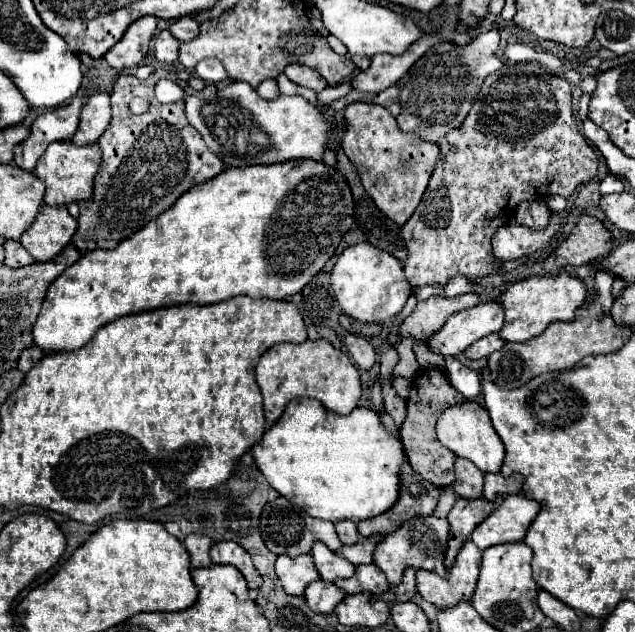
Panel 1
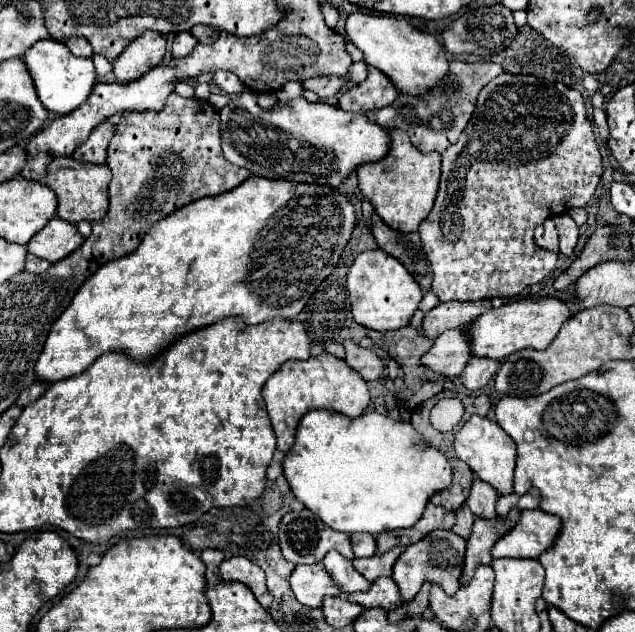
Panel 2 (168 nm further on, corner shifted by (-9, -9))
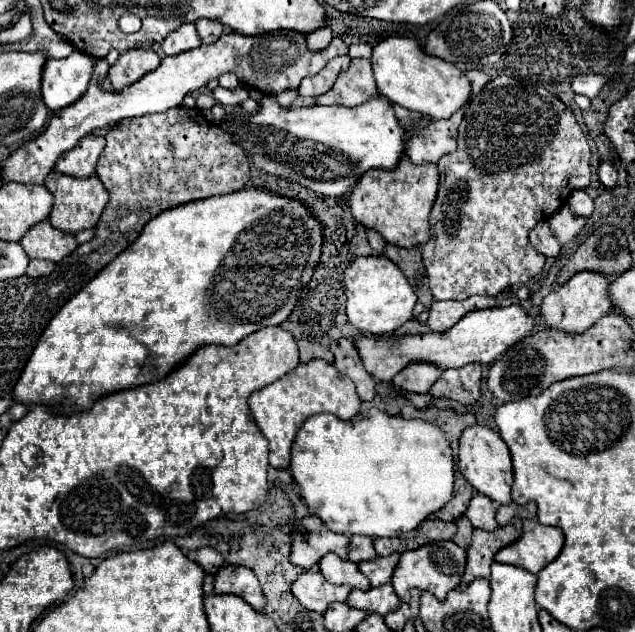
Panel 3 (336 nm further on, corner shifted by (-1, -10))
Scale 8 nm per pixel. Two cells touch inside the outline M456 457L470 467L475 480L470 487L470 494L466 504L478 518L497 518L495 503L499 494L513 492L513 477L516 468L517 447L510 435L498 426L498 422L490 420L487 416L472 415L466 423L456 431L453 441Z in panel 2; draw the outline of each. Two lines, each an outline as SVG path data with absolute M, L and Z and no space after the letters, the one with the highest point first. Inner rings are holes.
M472 415L466 423L456 431L453 441L456 457L470 467L475 478L492 485L498 494L513 492L513 477L516 468L517 447L510 435L498 426L498 422L487 416Z
M475 478L465 502L477 518L492 519L497 518L495 503L498 497L498 491L492 485L482 481L482 479Z

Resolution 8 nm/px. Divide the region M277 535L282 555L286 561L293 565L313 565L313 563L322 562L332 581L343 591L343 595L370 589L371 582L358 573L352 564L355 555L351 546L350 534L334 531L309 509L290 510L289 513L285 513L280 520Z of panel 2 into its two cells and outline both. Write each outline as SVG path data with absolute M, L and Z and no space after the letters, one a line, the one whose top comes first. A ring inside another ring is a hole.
M309 509L290 510L289 513L285 513L280 520L277 535L284 559L293 565L313 565L313 563L321 562L330 550L339 551L344 558L349 560L355 558L350 534L334 531Z
M330 550L321 562L324 564L326 572L330 574L332 581L343 591L343 595L370 589L371 582L358 573L354 569L352 560L344 558L339 551Z

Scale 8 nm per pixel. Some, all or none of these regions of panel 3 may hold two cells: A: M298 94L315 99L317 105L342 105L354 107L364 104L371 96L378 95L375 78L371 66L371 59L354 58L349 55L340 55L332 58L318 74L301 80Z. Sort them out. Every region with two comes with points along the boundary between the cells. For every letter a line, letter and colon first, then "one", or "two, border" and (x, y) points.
A: two, border (351, 59), (347, 67), (336, 76), (331, 86), (314, 98)

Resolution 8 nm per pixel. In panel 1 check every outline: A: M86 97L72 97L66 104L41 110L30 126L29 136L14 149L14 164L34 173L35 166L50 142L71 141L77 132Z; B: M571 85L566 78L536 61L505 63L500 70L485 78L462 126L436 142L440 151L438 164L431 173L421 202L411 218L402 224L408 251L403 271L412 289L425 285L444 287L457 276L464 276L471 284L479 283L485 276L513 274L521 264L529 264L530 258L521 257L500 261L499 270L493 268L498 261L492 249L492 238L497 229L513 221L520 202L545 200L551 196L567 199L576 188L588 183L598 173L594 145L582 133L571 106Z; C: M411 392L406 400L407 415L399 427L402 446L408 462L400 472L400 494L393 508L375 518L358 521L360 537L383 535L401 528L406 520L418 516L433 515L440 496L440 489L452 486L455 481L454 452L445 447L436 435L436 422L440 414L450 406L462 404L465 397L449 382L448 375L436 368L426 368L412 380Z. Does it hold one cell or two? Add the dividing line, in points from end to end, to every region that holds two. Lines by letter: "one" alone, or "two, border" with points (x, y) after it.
A: one
B: one
C: two, border (408, 460), (408, 463), (424, 479), (439, 489)

